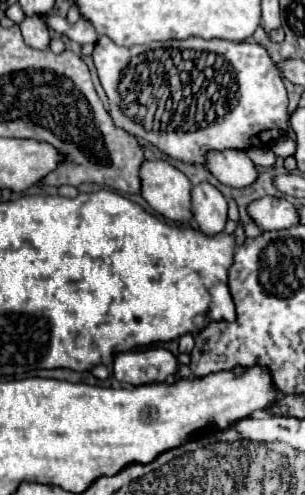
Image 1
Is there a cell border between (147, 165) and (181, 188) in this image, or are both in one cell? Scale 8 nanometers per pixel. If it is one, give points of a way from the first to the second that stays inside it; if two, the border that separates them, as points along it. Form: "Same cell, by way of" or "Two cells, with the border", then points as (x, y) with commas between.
Same cell, by way of (173, 173)

